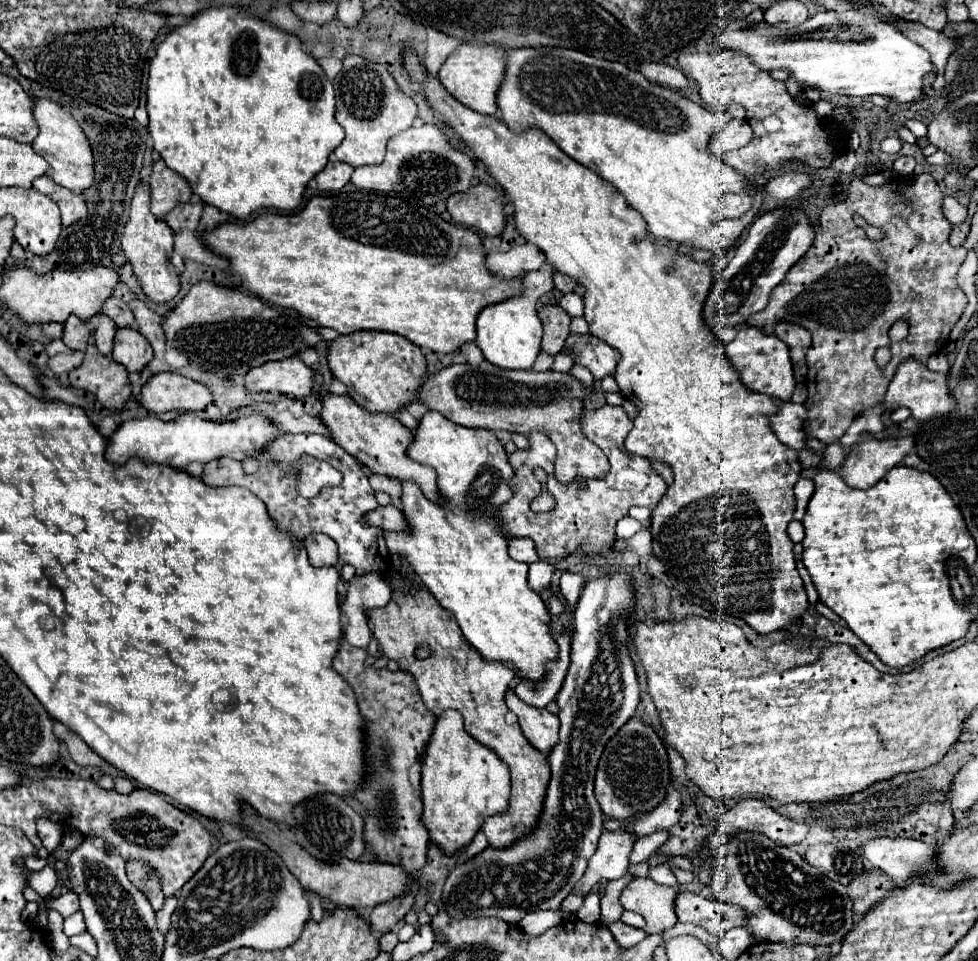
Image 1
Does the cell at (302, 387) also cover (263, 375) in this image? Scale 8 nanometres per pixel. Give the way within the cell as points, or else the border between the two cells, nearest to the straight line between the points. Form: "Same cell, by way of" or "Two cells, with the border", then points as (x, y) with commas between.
Same cell, by way of (288, 375)

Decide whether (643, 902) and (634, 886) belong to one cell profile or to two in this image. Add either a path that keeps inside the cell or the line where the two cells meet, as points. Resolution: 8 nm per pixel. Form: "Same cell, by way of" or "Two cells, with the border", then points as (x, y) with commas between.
Same cell, by way of (644, 893)

